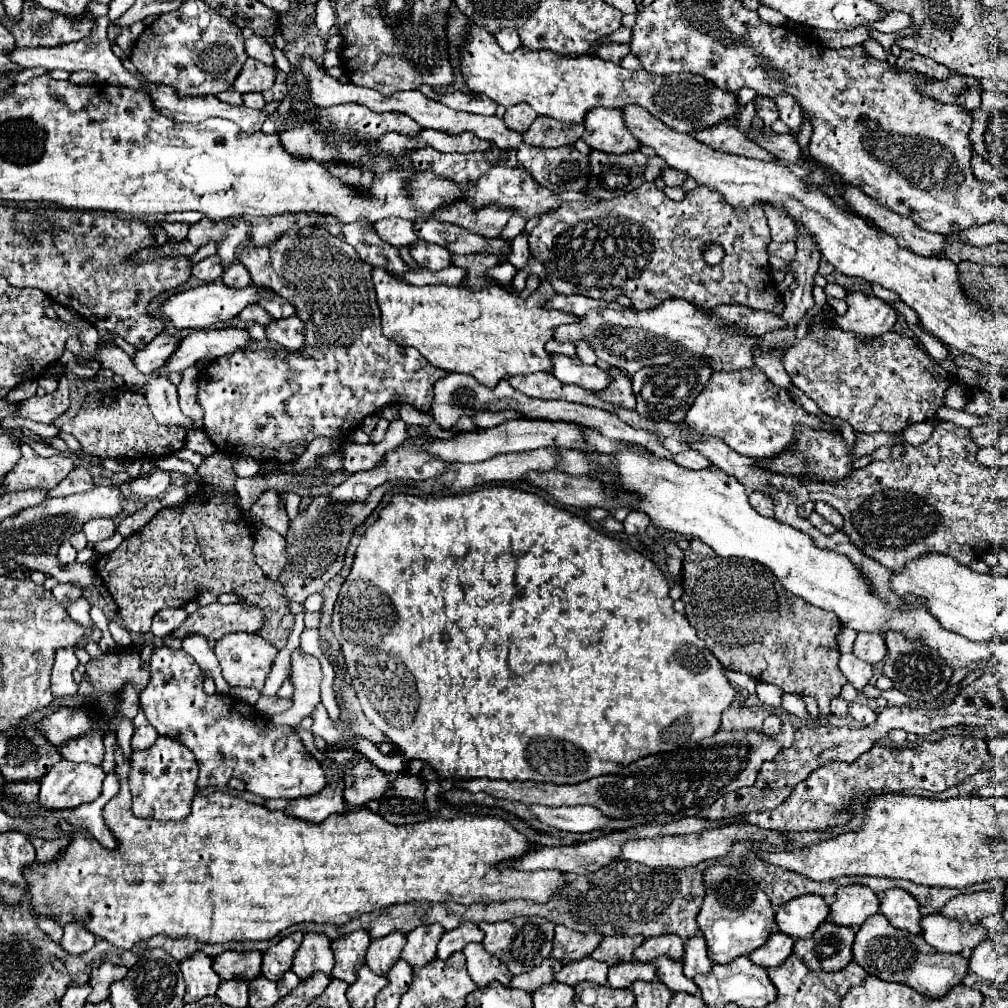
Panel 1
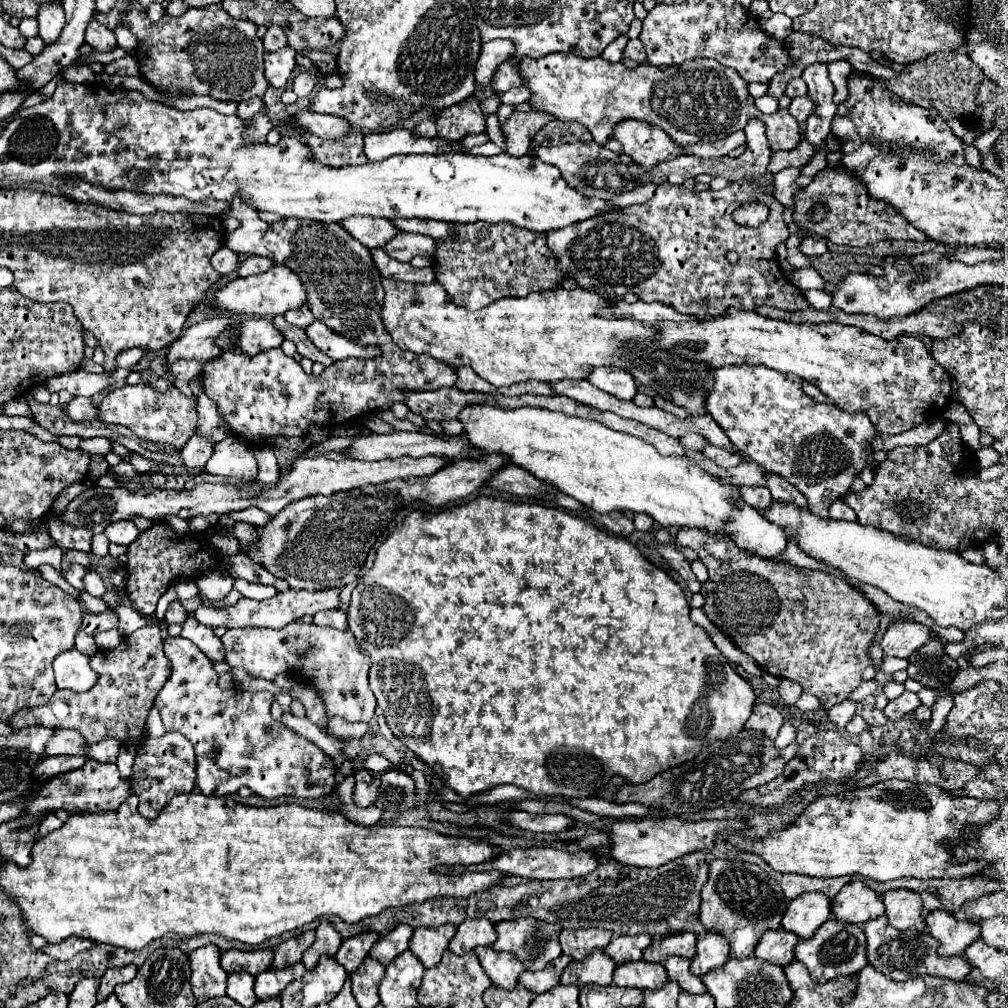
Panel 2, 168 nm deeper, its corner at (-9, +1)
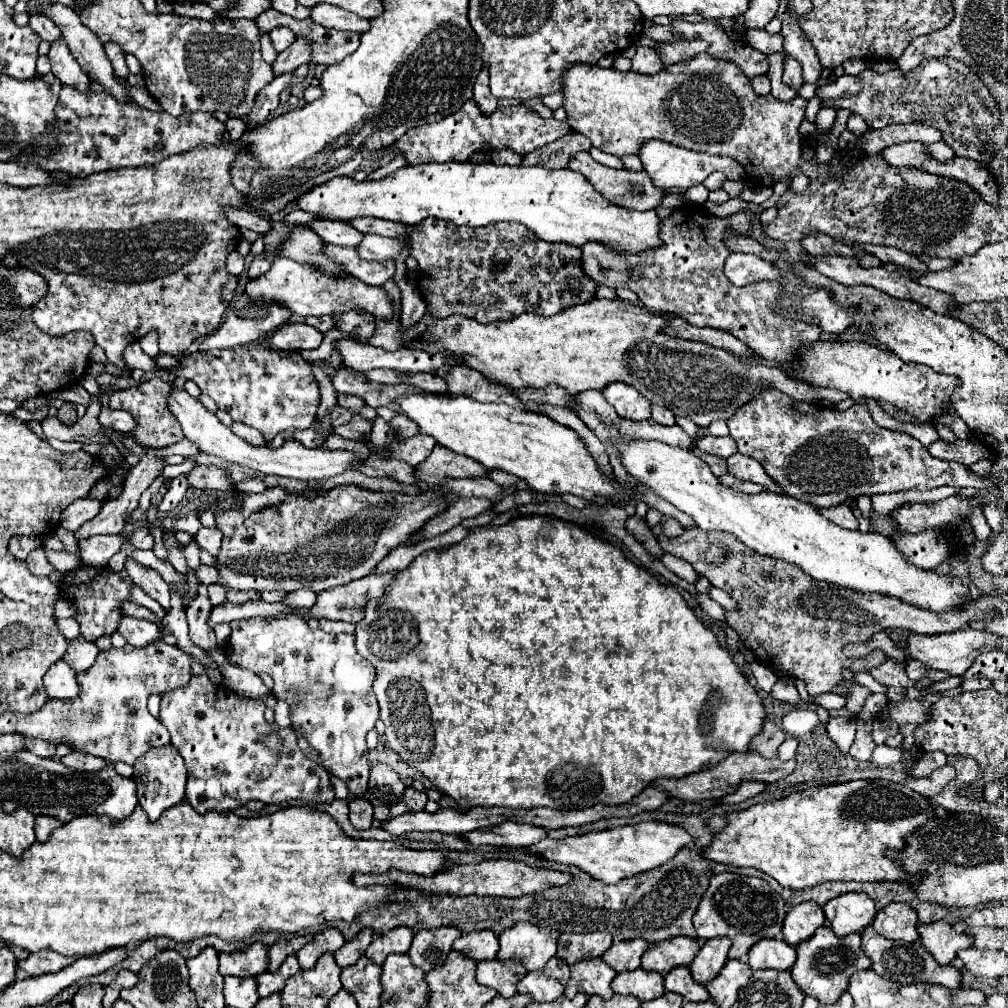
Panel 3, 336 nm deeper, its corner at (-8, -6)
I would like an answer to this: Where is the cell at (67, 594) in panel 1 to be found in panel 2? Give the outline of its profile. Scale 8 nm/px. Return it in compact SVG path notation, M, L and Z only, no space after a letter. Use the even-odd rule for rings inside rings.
M90 570L84 577L86 591L94 597L103 597L106 592L106 586L102 578Z

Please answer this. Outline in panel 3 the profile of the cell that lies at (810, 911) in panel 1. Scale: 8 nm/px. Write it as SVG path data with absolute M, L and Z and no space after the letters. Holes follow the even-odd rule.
M802 902L786 914L784 928L782 928L784 940L796 946L802 940L808 940L808 936L814 934L816 928L824 926L824 922L826 922L826 916L816 902Z

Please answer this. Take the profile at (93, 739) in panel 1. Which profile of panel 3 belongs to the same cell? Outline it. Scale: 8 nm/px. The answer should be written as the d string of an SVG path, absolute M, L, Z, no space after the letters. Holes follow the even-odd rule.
M26 738L26 748L28 748L32 754L42 756L42 758L52 758L52 756L56 756L56 744L44 742L44 740L38 740L38 738Z

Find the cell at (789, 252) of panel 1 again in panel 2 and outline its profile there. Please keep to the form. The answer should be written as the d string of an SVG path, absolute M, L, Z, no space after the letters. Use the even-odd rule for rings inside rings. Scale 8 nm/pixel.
M811 235L811 237L803 239L803 243L801 243L799 249L801 249L803 255L809 255L809 257L817 255L819 257L819 255L823 255L827 251L827 241L823 237L813 237Z

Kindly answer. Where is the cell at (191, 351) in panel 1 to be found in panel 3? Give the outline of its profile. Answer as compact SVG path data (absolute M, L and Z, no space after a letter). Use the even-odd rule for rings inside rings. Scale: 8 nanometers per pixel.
M284 324L272 332L264 342L272 350L314 350L320 346L324 334L306 324Z

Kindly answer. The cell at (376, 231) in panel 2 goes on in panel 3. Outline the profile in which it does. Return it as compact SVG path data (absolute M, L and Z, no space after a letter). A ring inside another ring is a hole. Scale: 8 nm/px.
M314 220L312 230L324 238L328 244L344 246L344 248L358 248L364 234L352 228L348 222L332 222L332 220Z

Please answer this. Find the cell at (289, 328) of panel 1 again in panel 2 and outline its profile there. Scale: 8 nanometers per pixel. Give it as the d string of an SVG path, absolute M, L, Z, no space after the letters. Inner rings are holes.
M315 321L313 325L309 325L307 329L307 335L309 339L323 351L327 353L331 359L339 361L339 359L349 359L349 357L355 357L355 359L373 359L377 355L381 355L381 349L377 345L361 345L357 341L351 341L339 333L335 333L331 327L327 327L325 323L321 321Z

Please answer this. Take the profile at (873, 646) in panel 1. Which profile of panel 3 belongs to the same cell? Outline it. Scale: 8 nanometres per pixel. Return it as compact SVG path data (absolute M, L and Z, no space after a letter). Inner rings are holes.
M966 628L966 630L958 630L958 632L950 632L950 634L934 634L934 636L926 636L926 634L914 634L910 632L906 638L906 654L924 662L928 668L936 668L936 670L946 670L952 676L962 676L972 662L976 660L978 654L988 652L988 650L1000 650L1000 644L1004 640L998 636L992 636L984 630L974 630L974 628Z

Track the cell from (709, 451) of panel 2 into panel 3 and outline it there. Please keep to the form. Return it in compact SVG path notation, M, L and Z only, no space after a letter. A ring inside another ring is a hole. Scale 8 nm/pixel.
M738 452L732 454L728 458L728 472L732 476L736 476L738 480L750 480L750 482L756 482L756 484L764 486L770 492L782 494L780 488L776 486L776 482L772 482L772 478L768 478L768 474L760 466L760 462L752 460L750 456L744 456L744 454L738 454Z

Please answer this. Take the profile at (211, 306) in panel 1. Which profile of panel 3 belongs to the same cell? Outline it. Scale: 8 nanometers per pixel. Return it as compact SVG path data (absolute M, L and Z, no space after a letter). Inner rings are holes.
M276 258L272 262L272 268L268 274L254 278L246 284L244 294L250 300L264 300L278 304L292 314L298 314L302 318L306 316L324 316L324 314L338 314L352 308L364 308L376 318L390 318L392 316L392 302L386 298L386 294L376 288L368 286L356 278L346 278L344 282L322 274L322 270L312 270L310 266L300 266L298 262L290 262L288 258Z

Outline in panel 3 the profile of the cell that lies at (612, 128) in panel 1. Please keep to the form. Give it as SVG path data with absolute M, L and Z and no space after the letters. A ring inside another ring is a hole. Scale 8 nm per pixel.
M648 140L648 142L644 142L640 146L638 158L640 158L644 170L648 172L648 176L652 178L652 184L658 186L658 188L690 188L694 184L700 184L714 170L724 172L728 180L740 180L740 182L744 182L744 176L746 176L744 166L738 164L738 162L732 162L732 158L700 154L700 152L684 150L680 146L672 146L668 142L660 142L660 140Z

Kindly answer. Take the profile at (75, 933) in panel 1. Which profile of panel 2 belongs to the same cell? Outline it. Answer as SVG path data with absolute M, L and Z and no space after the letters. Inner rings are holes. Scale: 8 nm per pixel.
M69 937L57 945L45 945L41 951L47 953L49 957L57 959L57 961L67 961L71 959L73 955L81 953L81 951L87 951L91 949L95 943L89 943L89 939L77 939L77 937Z

